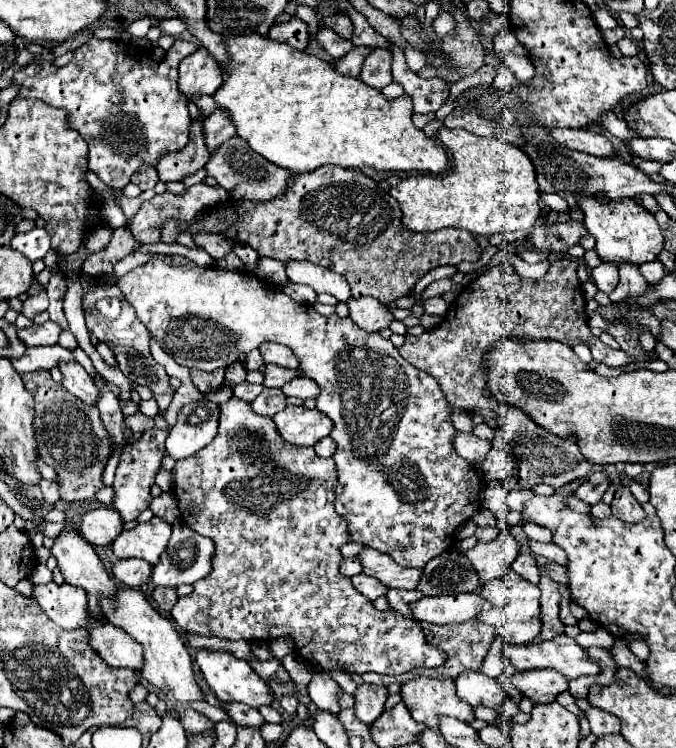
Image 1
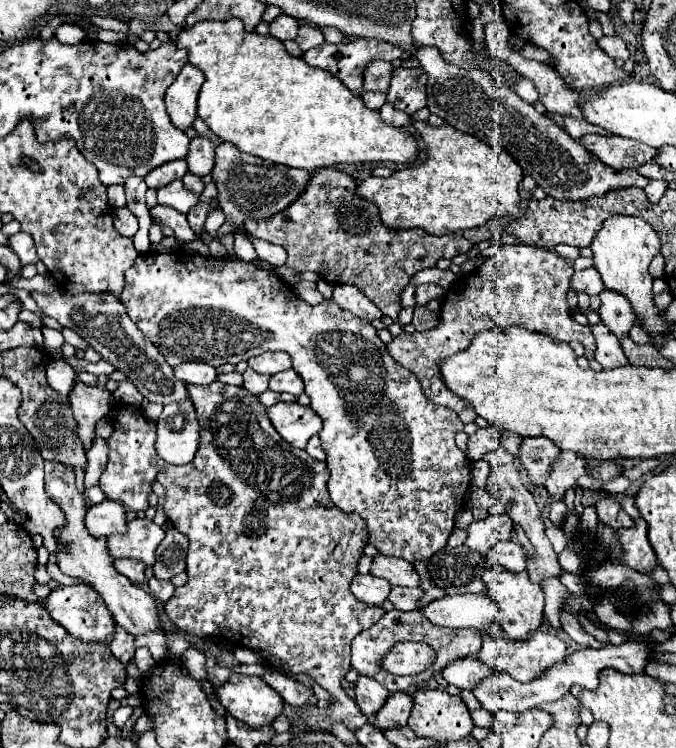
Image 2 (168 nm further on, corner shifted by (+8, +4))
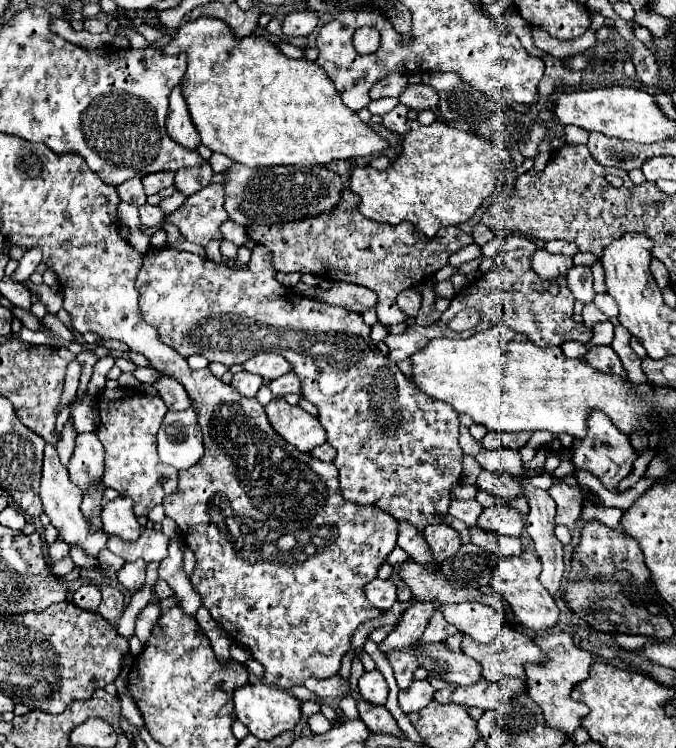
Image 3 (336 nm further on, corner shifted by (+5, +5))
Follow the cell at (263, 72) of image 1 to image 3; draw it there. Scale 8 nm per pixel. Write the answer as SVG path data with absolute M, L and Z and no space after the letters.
M203 16L183 24L171 42L161 48L161 54L179 52L187 54L187 72L179 86L201 144L243 166L325 166L331 160L377 156L387 148L387 142L379 134L375 134L353 110L347 110L347 106L339 102L335 86L331 86L327 74L323 74L315 62L287 58L265 36L251 34L235 38L227 30L225 22Z

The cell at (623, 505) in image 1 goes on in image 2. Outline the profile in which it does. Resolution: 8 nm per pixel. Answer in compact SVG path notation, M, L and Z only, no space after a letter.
M614 495L602 497L602 499L596 503L596 511L598 511L598 519L604 521L606 525L610 525L612 529L632 527L632 523L634 523L634 519L622 509L622 505L618 503L618 499L616 499Z

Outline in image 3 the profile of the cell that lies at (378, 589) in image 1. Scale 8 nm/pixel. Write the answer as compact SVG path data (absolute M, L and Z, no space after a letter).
M375 578L373 582L369 582L365 586L365 596L379 610L389 610L393 606L393 602L397 600L393 582L391 580L381 580L381 578Z

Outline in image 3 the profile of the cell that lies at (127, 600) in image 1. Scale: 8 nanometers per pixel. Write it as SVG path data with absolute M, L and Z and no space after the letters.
M51 444L45 446L43 476L41 476L39 496L41 496L41 502L43 502L45 514L51 518L51 524L63 534L63 540L65 540L67 544L79 544L79 546L85 548L85 552L91 554L91 556L97 556L97 554L105 548L105 544L107 544L107 534L105 534L105 532L91 532L91 528L89 528L89 524L87 524L87 518L83 518L81 508L79 508L83 496L79 494L77 486L69 480L67 468L59 462L57 450L55 450Z

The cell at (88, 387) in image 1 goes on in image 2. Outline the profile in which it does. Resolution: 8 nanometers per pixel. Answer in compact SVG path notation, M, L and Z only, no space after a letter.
M76 379L76 385L70 391L70 403L72 403L72 413L76 415L76 421L78 421L78 431L80 431L84 449L92 445L94 427L104 415L108 415L110 401L112 401L110 391L100 387L92 389L80 379Z

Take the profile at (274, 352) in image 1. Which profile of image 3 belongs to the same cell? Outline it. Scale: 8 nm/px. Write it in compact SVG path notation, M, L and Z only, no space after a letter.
M261 352L257 356L253 356L251 360L247 360L243 364L243 370L245 372L251 372L251 374L257 374L261 376L263 380L275 380L287 372L293 370L291 362L287 362L283 356L279 354L269 354L269 352Z

